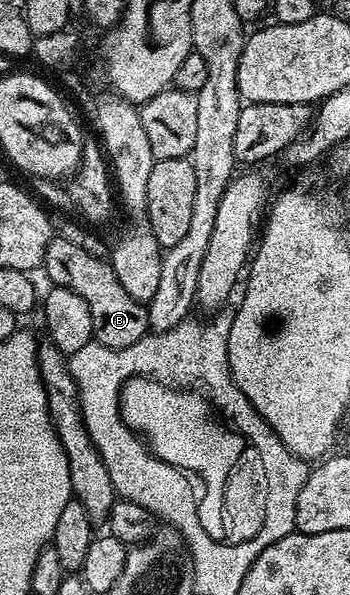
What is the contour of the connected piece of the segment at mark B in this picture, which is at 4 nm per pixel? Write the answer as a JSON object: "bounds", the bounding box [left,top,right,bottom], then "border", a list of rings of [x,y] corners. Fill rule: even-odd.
{"bounds":[43,237,150,350],"border":[[[55,237],[47,244],[43,271],[50,278],[53,286],[66,286],[71,292],[79,292],[91,308],[93,321],[93,341],[112,350],[131,348],[140,338],[150,333],[149,311],[146,303],[140,302],[123,288],[110,263],[103,258],[96,258],[66,240]]]}

